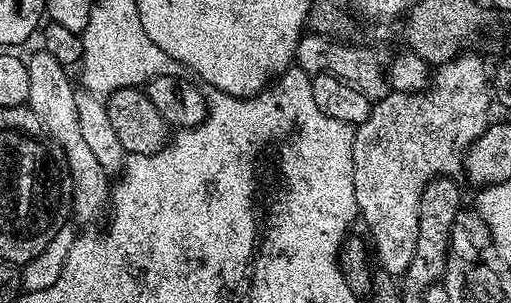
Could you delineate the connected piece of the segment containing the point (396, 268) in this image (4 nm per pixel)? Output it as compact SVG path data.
M469 51L436 66L428 86L421 92L391 91L370 108L368 119L356 126L353 134L353 178L357 211L360 220L365 220L373 236L371 249L376 264L381 264L378 265L380 272L389 273L394 279L404 278L411 263L411 255L415 255L419 199L423 195L423 187L427 187L427 183L436 177L456 178L462 172L466 151L491 124L491 81L480 59L476 52Z

